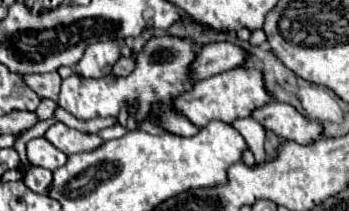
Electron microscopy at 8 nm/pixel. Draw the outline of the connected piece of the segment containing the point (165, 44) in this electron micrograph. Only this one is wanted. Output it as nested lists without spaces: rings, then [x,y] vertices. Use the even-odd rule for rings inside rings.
[[[154,36],[146,42],[142,52],[138,52],[136,66],[128,76],[106,74],[102,78],[84,78],[74,72],[66,80],[62,80],[58,106],[62,106],[78,120],[108,118],[108,116],[116,118],[118,112],[126,106],[128,114],[132,114],[136,122],[150,122],[178,136],[194,136],[198,134],[198,128],[180,110],[176,110],[174,100],[180,94],[190,92],[194,86],[194,82],[190,80],[190,64],[194,62],[196,52],[198,46],[188,38]]]

